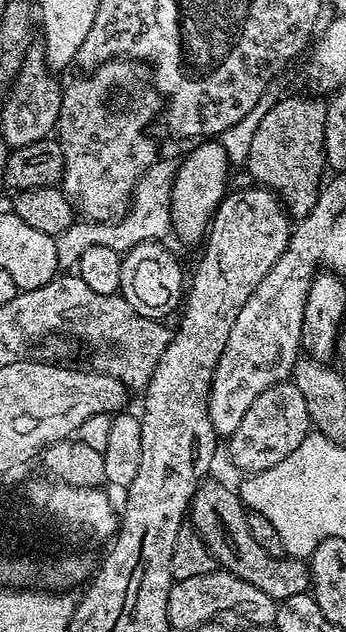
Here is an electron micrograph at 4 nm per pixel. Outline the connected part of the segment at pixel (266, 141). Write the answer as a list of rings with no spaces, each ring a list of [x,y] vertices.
[[[296,95],[293,99],[284,97],[277,101],[259,122],[246,162],[249,173],[256,178],[253,180],[259,186],[277,192],[280,202],[296,217],[308,215],[310,209],[314,209],[322,190],[320,174],[326,171],[324,130],[328,104],[320,99],[303,99]]]

